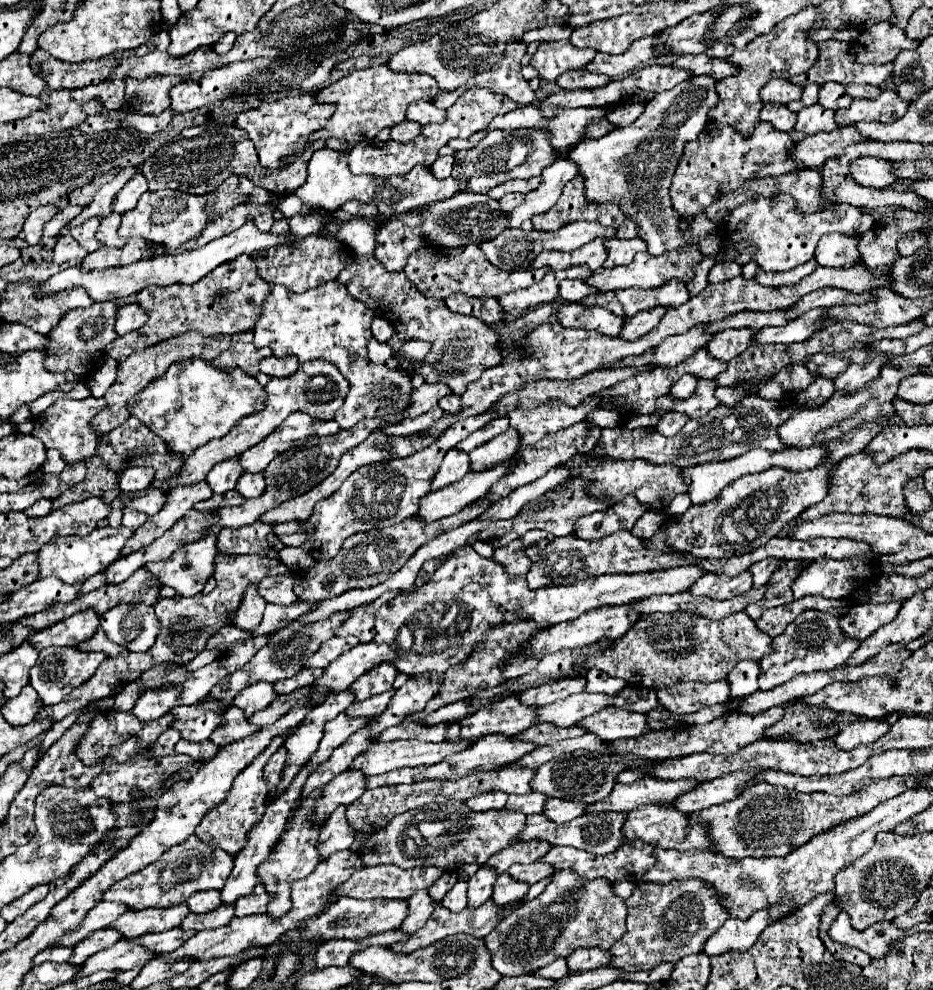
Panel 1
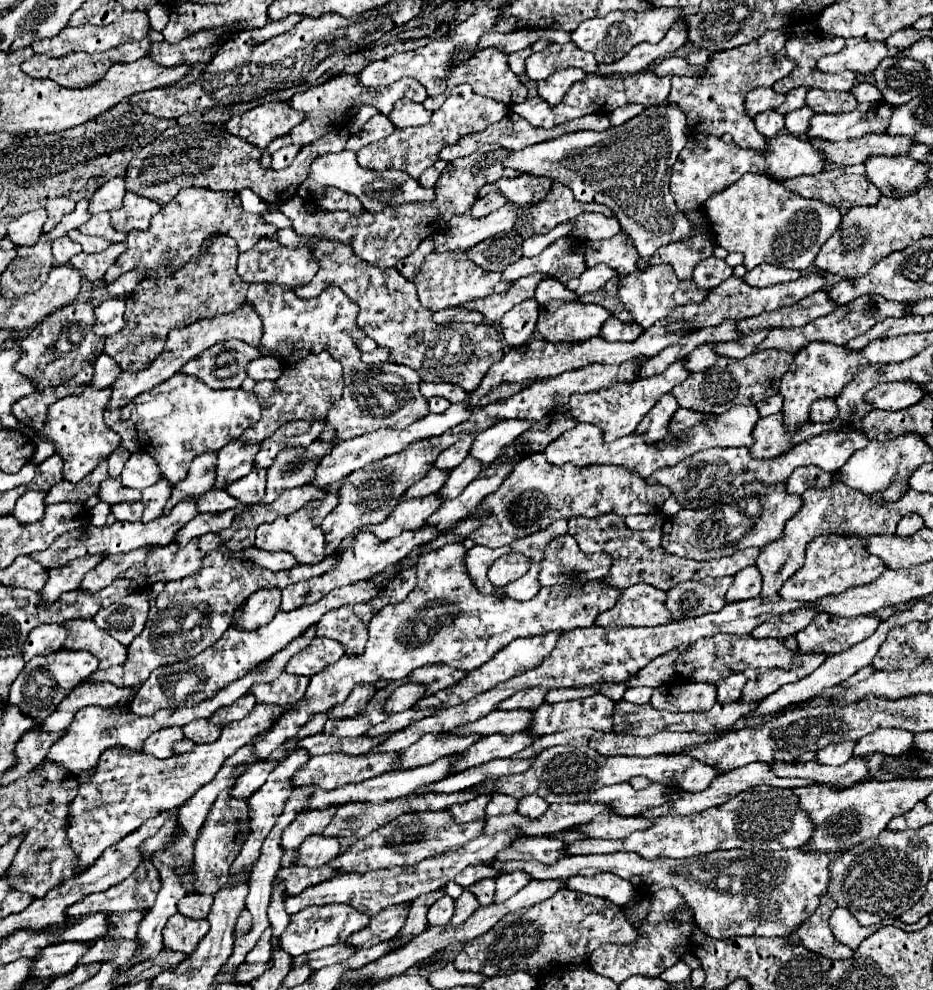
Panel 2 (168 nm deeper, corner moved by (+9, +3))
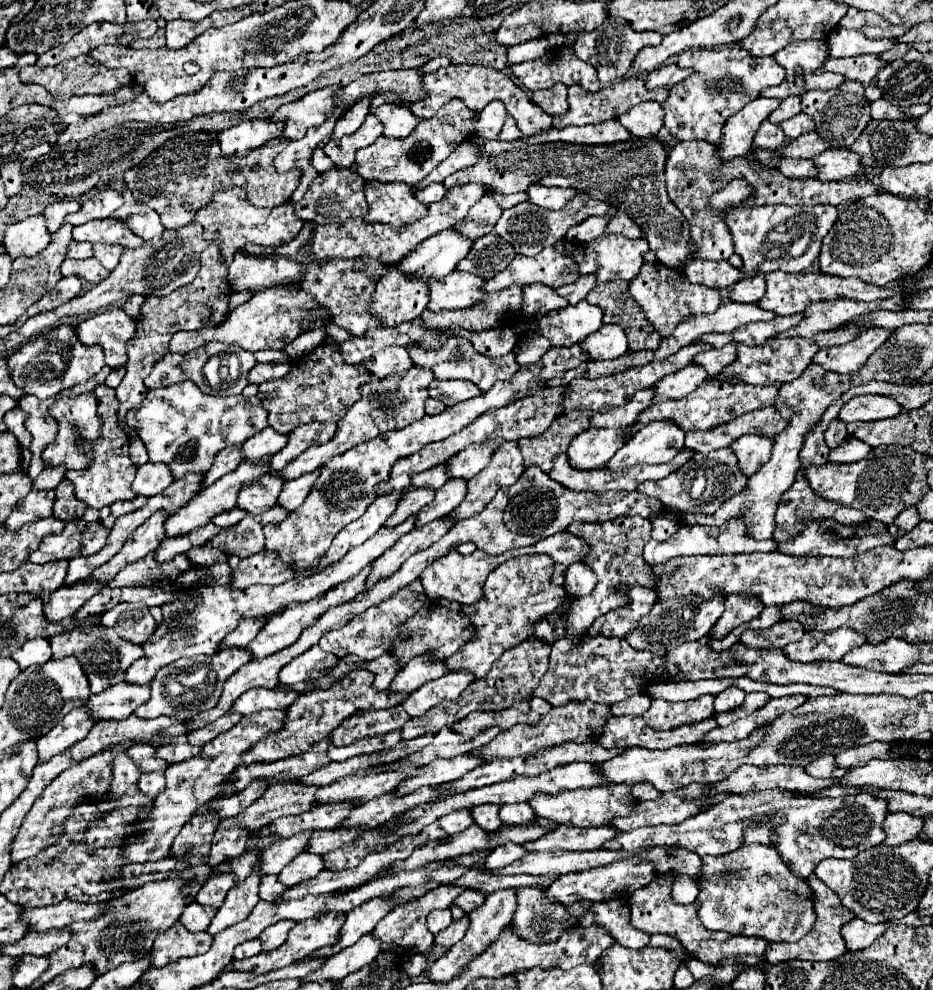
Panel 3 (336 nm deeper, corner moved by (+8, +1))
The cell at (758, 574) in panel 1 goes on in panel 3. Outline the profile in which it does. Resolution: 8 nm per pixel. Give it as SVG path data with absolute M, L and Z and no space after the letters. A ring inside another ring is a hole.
M729 594L725 598L725 612L719 618L719 622L713 626L713 638L727 636L739 624L759 616L763 608L765 606L763 602L759 602L759 598L747 598L747 594Z

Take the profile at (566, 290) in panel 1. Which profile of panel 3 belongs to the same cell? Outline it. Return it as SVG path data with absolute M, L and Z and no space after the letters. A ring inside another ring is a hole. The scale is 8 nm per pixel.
M531 284L523 288L523 304L521 304L521 318L541 318L549 310L555 308L565 308L569 302L555 292L551 286L541 286L541 284Z

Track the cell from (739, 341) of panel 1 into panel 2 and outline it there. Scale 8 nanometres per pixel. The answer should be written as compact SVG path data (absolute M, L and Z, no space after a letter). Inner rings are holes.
M706 344L706 348L696 348L688 358L686 358L686 372L692 374L692 372L702 372L706 368L710 368L718 358L714 356L714 350L712 350L714 344Z

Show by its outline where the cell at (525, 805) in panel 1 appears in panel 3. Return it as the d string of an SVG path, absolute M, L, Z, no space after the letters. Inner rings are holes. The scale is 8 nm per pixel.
M491 804L475 806L473 818L475 824L479 824L483 830L497 830L499 826L503 826L503 822L499 822L499 806L491 806Z

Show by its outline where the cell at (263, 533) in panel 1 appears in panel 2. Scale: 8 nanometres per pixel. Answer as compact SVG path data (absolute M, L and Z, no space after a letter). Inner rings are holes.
M206 534L206 536L200 538L198 548L200 548L204 554L208 554L208 552L212 552L212 550L220 550L220 548L224 548L224 546L222 546L218 534Z

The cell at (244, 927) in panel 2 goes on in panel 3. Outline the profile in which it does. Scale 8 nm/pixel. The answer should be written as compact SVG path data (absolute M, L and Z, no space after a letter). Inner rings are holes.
M255 938L255 940L251 940L251 942L239 944L239 946L235 948L235 958L241 960L241 958L255 956L255 954L259 954L259 952L261 952L261 942L259 942L259 938Z

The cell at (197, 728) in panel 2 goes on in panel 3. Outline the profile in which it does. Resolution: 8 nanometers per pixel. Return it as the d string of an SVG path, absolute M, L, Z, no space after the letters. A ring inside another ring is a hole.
M177 736L173 742L169 744L163 744L157 748L157 758L163 758L165 762L169 764L175 764L175 762L181 762L181 760L187 760L187 758L195 758L203 748L201 746L191 746L187 742L187 736Z

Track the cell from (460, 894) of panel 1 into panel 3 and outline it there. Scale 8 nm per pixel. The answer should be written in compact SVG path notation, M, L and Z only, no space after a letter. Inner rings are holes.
M447 908L447 910L433 910L429 916L427 916L427 926L429 926L429 930L433 932L433 934L437 934L437 932L441 932L443 928L447 928L449 924L451 924L451 910Z

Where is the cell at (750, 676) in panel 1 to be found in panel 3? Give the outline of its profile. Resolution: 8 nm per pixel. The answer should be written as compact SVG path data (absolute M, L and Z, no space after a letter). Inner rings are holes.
M729 686L725 692L717 694L717 698L715 698L715 712L733 710L733 708L741 706L743 698L745 698L745 690L741 690L737 686Z

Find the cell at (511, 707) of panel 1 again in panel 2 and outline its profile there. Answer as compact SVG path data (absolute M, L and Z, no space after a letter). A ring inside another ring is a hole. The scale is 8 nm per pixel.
M446 734L422 736L422 740L414 742L410 748L398 752L398 764L394 766L394 770L412 770L418 766L432 764L442 756L466 750L476 740L480 740L480 736L462 736L462 740L458 740L458 736L446 736Z

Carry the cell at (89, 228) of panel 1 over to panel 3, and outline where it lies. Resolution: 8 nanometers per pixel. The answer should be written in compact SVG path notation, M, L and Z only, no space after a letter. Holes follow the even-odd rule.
M93 244L93 256L107 268L113 270L119 264L121 246L107 246L107 244Z

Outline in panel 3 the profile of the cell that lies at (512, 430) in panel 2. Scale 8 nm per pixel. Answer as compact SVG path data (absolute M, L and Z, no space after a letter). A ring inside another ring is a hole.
M483 442L483 446L467 446L467 450L461 450L447 462L449 476L465 480L477 476L491 460L495 446L499 446L499 442Z

